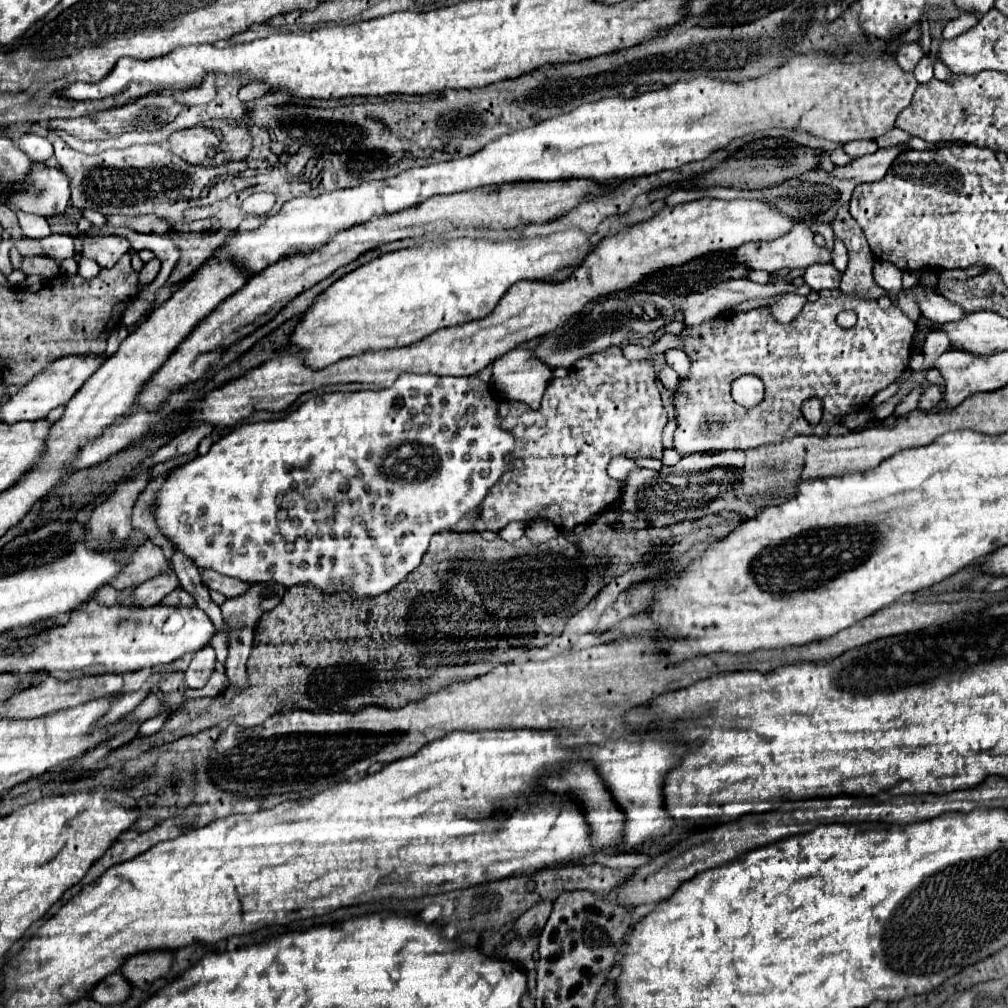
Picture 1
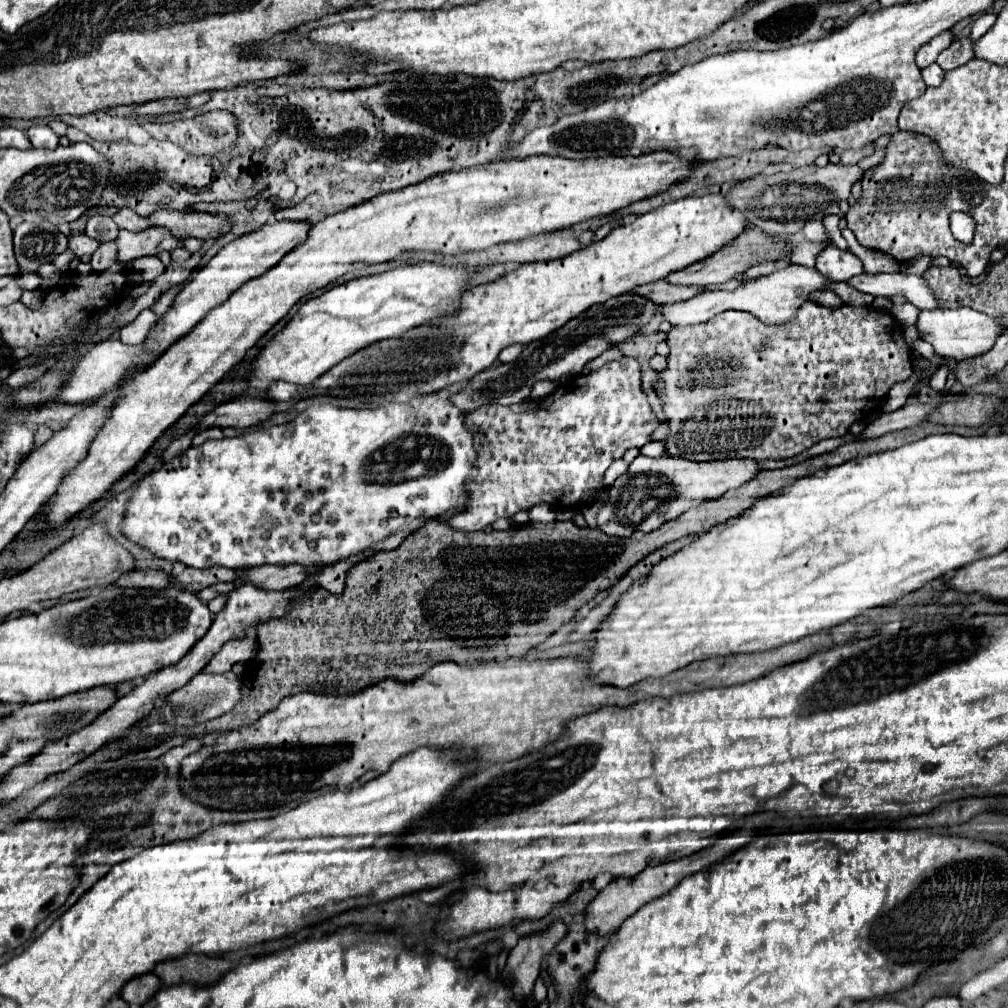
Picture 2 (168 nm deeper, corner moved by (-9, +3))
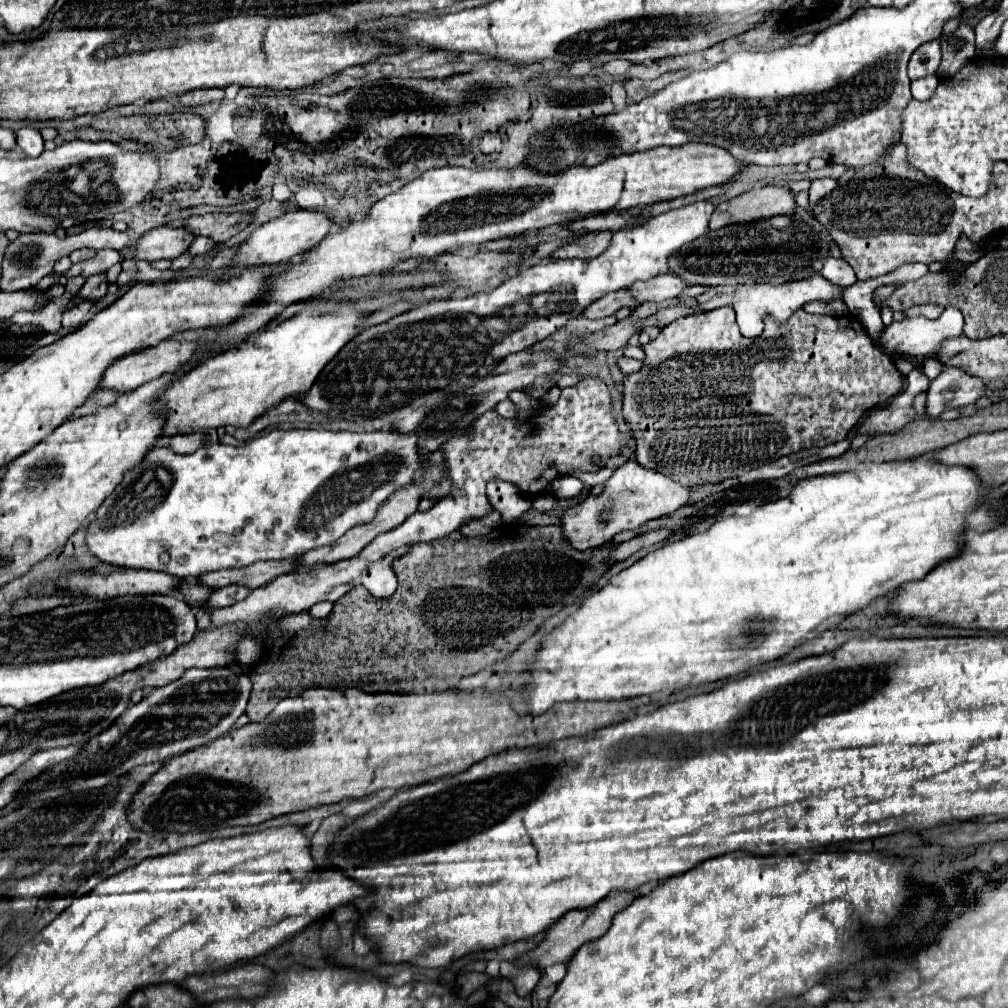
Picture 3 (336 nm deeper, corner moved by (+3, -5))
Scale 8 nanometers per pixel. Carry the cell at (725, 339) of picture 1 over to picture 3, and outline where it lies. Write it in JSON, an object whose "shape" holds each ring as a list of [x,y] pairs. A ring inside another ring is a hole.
{"shape":[[[723,306],[711,312],[703,312],[703,314],[693,314],[693,316],[685,316],[679,318],[675,322],[671,322],[669,326],[665,326],[659,336],[655,340],[651,340],[649,344],[643,346],[645,352],[645,360],[639,372],[635,374],[627,374],[623,378],[623,418],[629,424],[633,438],[637,442],[637,450],[635,450],[635,460],[649,470],[661,472],[663,476],[669,476],[671,480],[679,482],[681,486],[699,486],[699,484],[719,484],[727,478],[739,478],[739,474],[749,472],[757,466],[769,464],[771,460],[777,460],[781,456],[805,450],[805,448],[815,448],[815,446],[827,446],[833,442],[841,442],[847,438],[849,430],[859,422],[859,418],[879,406],[885,404],[889,398],[897,396],[903,390],[903,376],[901,372],[895,368],[893,360],[883,354],[873,340],[865,334],[865,330],[861,328],[859,320],[853,316],[817,316],[817,314],[807,314],[805,310],[797,310],[793,312],[793,316],[785,322],[785,324],[777,324],[773,320],[773,316],[765,316],[765,330],[759,338],[743,338],[739,332],[739,326],[735,322],[735,312],[731,306]],[[791,396],[797,398],[805,398],[805,402],[799,404],[789,404],[785,400],[789,400]]]}

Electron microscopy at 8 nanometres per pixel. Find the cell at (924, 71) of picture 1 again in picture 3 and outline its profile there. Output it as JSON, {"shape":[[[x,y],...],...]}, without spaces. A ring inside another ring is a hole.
{"shape":[[[925,76],[925,78],[919,78],[919,80],[913,80],[911,82],[911,94],[915,100],[929,100],[929,96],[935,92],[939,84],[939,78],[937,76]]]}

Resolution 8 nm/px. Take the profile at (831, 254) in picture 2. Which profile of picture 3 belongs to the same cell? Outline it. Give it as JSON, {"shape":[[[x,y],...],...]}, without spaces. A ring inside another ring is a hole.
{"shape":[[[827,258],[825,266],[821,270],[821,276],[827,278],[831,284],[837,284],[837,286],[843,286],[843,288],[857,282],[857,276],[855,276],[853,268],[841,258]]]}

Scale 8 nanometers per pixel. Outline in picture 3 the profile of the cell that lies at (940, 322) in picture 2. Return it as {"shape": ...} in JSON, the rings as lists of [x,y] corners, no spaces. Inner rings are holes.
{"shape":[[[949,306],[949,308],[945,308],[945,312],[937,320],[929,320],[925,316],[915,316],[915,318],[903,318],[903,320],[891,322],[887,328],[883,328],[883,332],[879,336],[879,348],[885,354],[905,354],[905,356],[913,356],[913,358],[933,356],[935,358],[937,346],[945,338],[961,336],[961,332],[963,332],[961,312],[953,306]]]}

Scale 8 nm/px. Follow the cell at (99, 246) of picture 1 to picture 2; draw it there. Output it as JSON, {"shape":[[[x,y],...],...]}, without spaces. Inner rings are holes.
{"shape":[[[147,228],[143,232],[119,230],[117,236],[117,262],[127,264],[141,256],[157,256],[159,252],[179,248],[179,240],[165,228]]]}

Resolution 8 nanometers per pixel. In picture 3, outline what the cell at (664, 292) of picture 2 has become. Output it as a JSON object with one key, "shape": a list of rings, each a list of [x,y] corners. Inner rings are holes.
{"shape":[[[623,288],[623,290],[617,290],[617,292],[609,292],[609,296],[603,296],[601,300],[589,304],[589,308],[585,308],[583,316],[585,318],[605,318],[605,316],[613,316],[621,306],[629,306],[631,310],[637,308],[639,304],[631,298],[629,290]]]}

